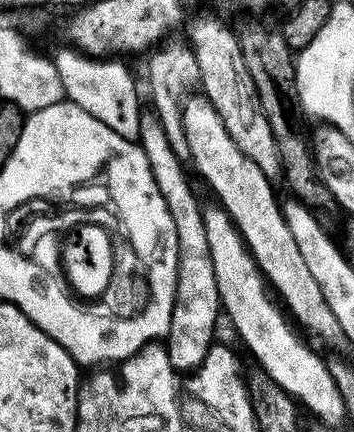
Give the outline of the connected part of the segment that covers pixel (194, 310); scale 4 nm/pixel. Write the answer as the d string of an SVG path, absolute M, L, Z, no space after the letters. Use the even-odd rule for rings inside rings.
M144 112L141 116L139 145L152 168L153 179L164 196L172 214L177 232L177 288L172 299L174 308L167 330L166 347L172 366L181 373L196 370L203 362L213 343L221 302L216 284L215 269L212 268L211 253L208 251L208 236L204 229L202 204L199 204L194 190L184 172L185 165L172 151L161 119L155 113Z

